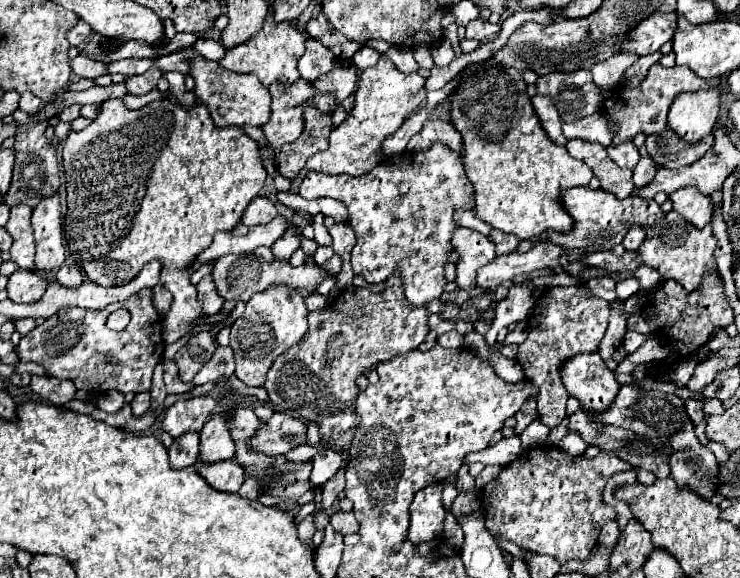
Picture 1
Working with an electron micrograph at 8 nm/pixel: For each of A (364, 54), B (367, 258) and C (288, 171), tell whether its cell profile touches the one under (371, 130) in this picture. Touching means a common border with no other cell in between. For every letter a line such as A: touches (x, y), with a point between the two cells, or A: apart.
A: touches (370, 66)
B: touches (347, 173)
C: touches (319, 151)

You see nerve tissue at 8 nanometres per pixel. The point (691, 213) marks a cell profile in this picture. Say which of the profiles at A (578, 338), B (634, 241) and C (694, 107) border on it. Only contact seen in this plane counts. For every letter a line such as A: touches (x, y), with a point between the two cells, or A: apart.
A: apart
B: apart
C: apart

